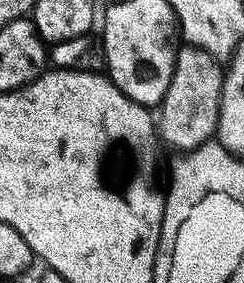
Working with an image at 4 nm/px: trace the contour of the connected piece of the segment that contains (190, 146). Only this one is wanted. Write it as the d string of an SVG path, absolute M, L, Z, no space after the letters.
M185 43L180 46L177 50L177 58L175 59L175 71L171 75L171 87L167 87L167 95L165 96L164 101L161 102L159 106L159 112L161 112L161 117L159 113L159 137L162 142L165 141L169 145L174 145L177 148L177 151L195 151L199 146L206 144L216 134L217 131L217 120L219 119L219 111L221 110L221 88L225 82L223 76L223 65L216 61L211 54L208 53L208 48L198 47L193 43Z

